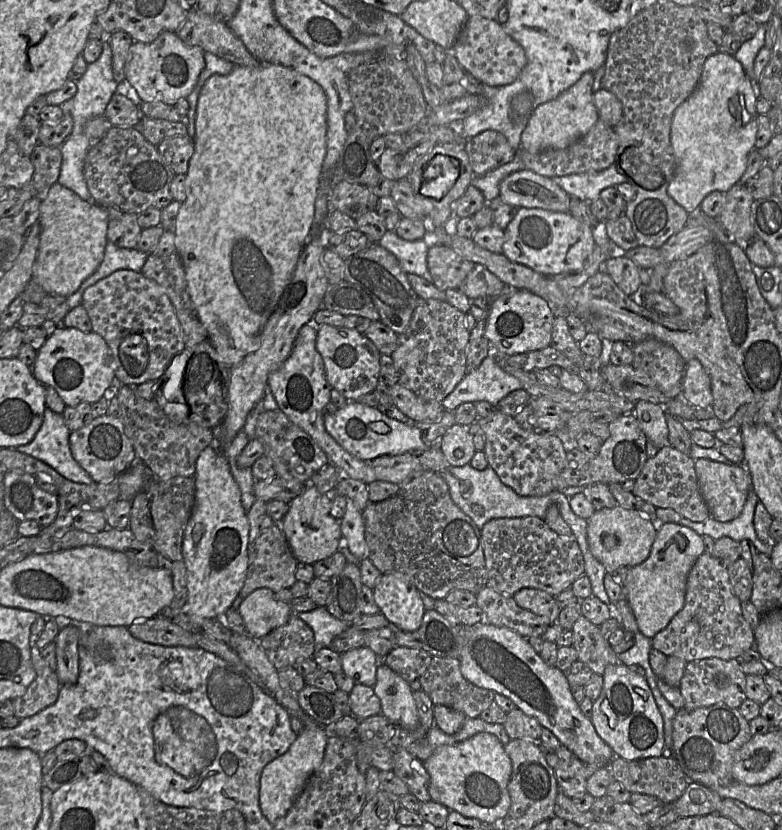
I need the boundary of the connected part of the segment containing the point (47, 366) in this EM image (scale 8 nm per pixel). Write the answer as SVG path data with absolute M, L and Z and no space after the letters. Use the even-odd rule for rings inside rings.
M65 327L47 337L37 351L31 371L39 383L54 388L66 406L75 407L82 402L97 402L107 389L120 389L123 383L116 378L110 359L109 347L102 336Z

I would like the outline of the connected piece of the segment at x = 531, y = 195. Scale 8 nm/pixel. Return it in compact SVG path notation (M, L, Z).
M522 169L504 178L499 198L517 208L541 208L569 213L571 196L550 177Z

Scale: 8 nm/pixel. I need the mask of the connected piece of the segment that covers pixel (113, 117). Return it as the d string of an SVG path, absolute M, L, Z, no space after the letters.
M133 87L128 88L127 95L124 93L114 93L107 104L104 116L113 126L136 127L143 114L137 94Z

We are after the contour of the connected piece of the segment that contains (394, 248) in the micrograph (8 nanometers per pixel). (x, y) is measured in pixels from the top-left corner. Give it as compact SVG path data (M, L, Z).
M387 231L384 236L380 239L378 242L380 246L391 252L395 257L398 259L401 268L408 274L415 274L417 276L420 276L427 281L432 281L431 274L429 272L428 266L427 266L427 255L428 255L428 250L430 245L436 245L436 244L431 244L431 242L428 240L427 237L424 237L421 240L416 240L416 241L407 241L402 238L400 238L395 231Z

